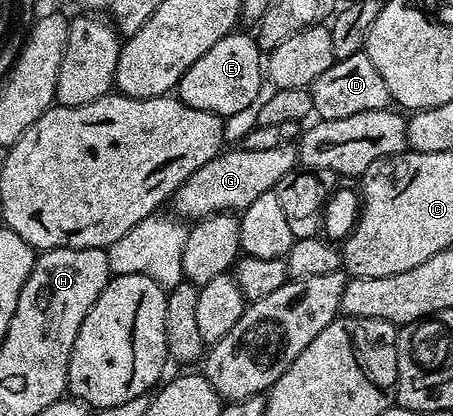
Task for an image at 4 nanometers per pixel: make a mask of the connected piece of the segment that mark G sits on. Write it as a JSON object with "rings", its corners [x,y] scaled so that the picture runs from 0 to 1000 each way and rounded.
{"rings":[[[647,346],[565,363],[541,353],[508,353],[435,406],[393,452],[380,476],[382,510],[395,524],[444,526],[470,512],[503,512],[543,502],[574,469],[611,457],[618,430],[660,394],[658,363]]]}

